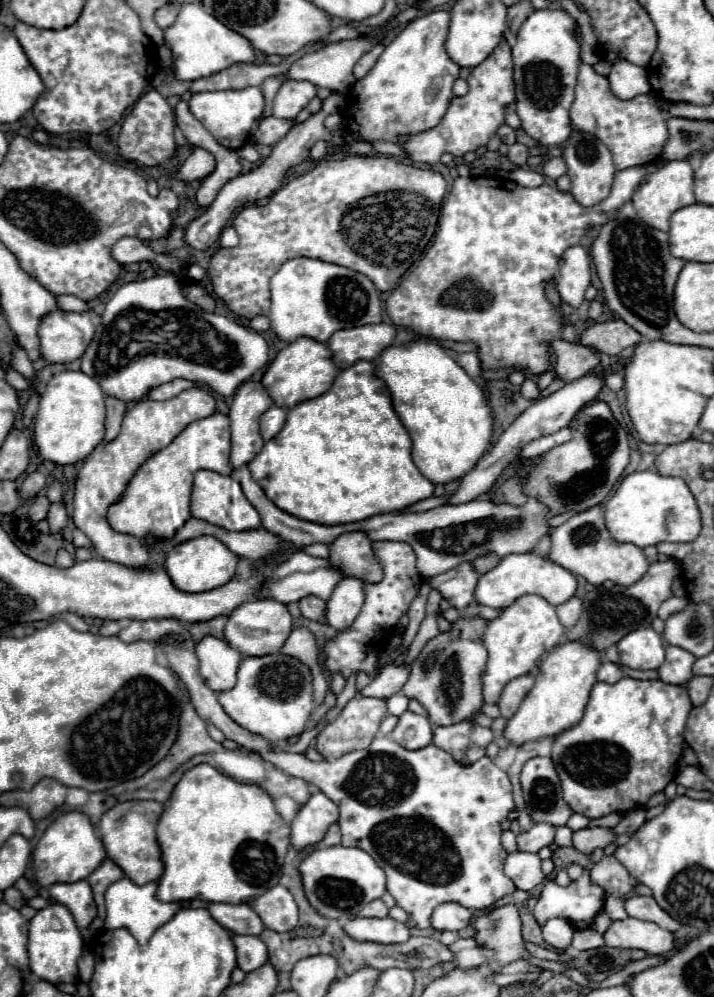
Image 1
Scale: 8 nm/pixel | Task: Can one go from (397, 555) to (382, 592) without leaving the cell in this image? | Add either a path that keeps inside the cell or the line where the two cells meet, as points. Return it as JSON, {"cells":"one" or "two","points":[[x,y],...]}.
{"cells":"one","points":[[402,565],[403,585],[385,591]]}

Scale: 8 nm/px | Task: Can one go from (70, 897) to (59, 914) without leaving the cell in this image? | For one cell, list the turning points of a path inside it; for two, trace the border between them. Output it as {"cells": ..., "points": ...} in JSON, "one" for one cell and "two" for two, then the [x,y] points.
{"cells":"two","points":[[53,901],[68,907],[79,929],[83,931]]}

